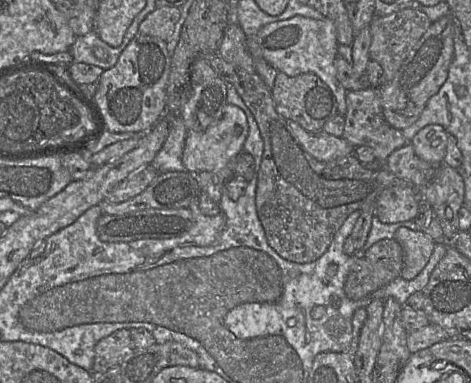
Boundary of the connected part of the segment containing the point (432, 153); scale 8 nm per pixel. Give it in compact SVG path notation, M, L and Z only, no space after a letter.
M430 124L419 130L411 140L415 154L434 165L444 164L447 131L439 124Z

